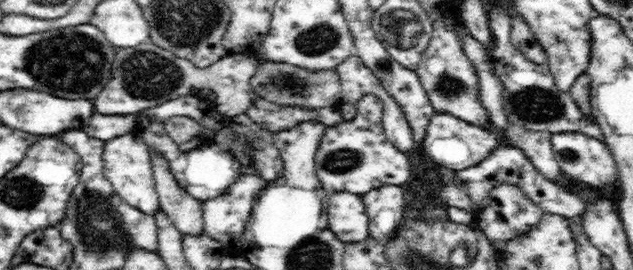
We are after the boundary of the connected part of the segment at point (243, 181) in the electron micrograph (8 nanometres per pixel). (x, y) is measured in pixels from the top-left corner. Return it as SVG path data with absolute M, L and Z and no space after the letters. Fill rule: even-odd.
M244 172L222 195L201 203L204 234L223 245L239 246L249 220L255 197L266 187L267 181L256 173Z

